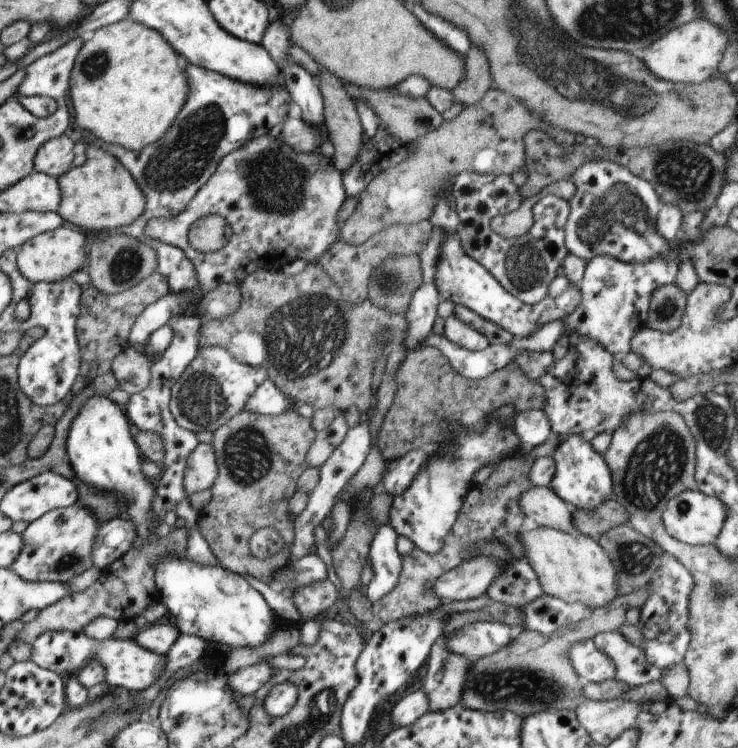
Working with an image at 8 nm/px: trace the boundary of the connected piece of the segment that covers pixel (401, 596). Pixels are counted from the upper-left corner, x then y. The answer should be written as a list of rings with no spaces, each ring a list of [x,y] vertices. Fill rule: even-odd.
[[[525,455],[505,458],[496,465],[496,470],[488,476],[488,480],[484,482],[484,486],[480,486],[480,490],[478,490],[478,486],[468,490],[461,506],[462,512],[459,512],[456,522],[454,522],[452,528],[450,528],[450,532],[448,532],[446,538],[444,538],[442,550],[440,550],[438,554],[430,556],[430,554],[426,554],[426,552],[422,552],[420,548],[414,546],[414,550],[410,552],[410,556],[401,558],[402,570],[400,570],[400,576],[398,576],[398,584],[396,584],[384,598],[380,598],[378,602],[372,603],[372,612],[375,618],[382,621],[385,625],[386,623],[398,620],[398,618],[402,618],[402,616],[418,615],[434,611],[441,604],[438,596],[434,594],[434,584],[449,570],[460,566],[464,561],[472,560],[480,556],[480,554],[476,554],[476,550],[474,550],[474,544],[476,544],[478,540],[514,542],[520,532],[520,528],[522,528],[522,522],[524,522],[525,517],[524,512],[520,510],[518,500],[520,500],[520,496],[522,496],[524,492],[528,492],[528,490],[533,487],[532,482],[528,480],[528,474],[530,474],[530,468],[532,468],[534,461],[534,458],[528,460]]]

